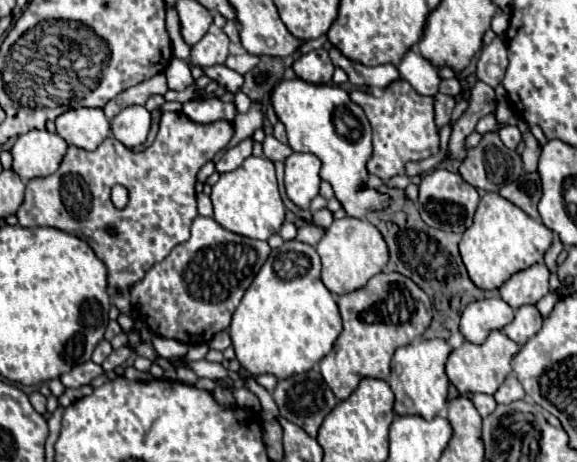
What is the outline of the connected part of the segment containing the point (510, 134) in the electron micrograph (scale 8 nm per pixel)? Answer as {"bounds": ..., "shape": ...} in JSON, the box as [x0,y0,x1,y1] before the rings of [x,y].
{"bounds":[501,127,521,149],"shape":[[[503,127],[501,129],[501,141],[509,147],[509,149],[517,149],[517,145],[519,145],[519,139],[521,139],[521,135],[519,135],[519,129],[517,127]]]}

